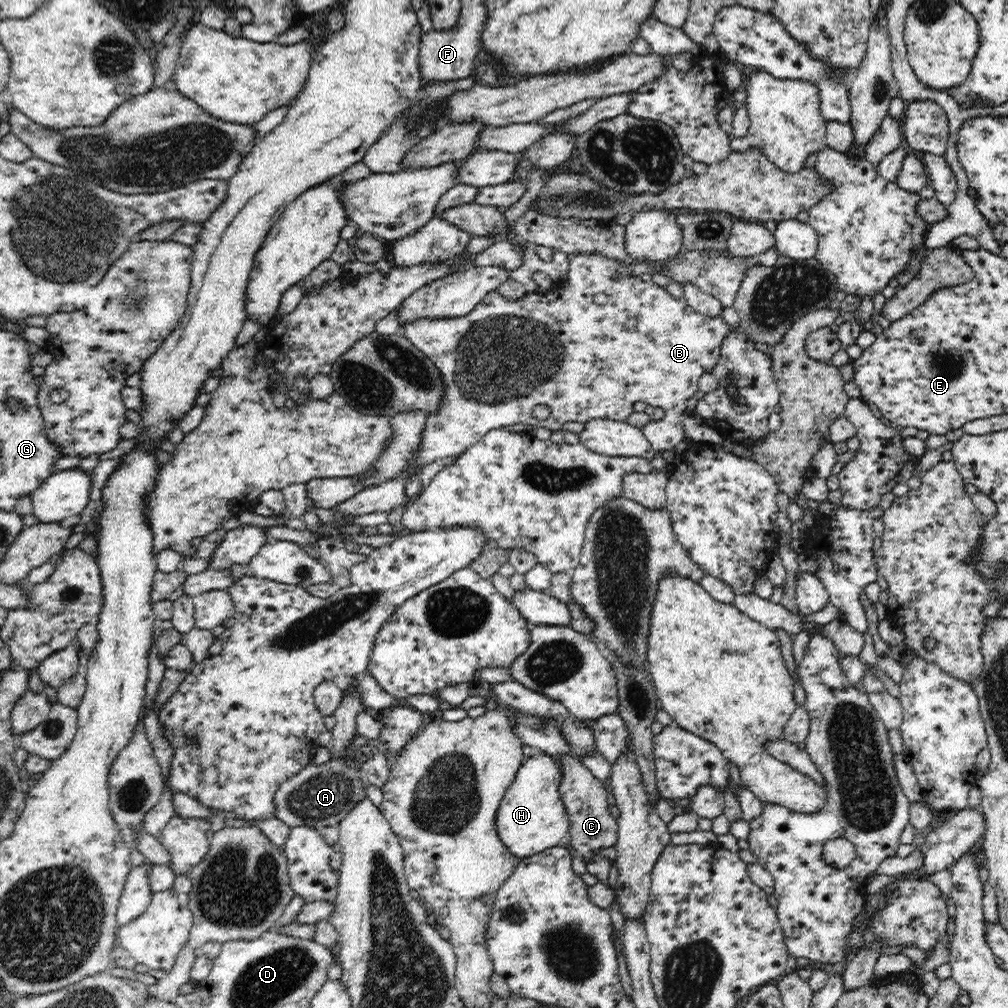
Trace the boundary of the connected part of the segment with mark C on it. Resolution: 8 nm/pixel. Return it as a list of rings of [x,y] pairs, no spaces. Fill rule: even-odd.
[[[568,755],[556,756],[563,766],[560,797],[563,800],[570,819],[570,828],[566,841],[574,848],[576,854],[584,860],[598,858],[598,853],[604,848],[615,848],[618,834],[617,818],[612,817],[608,808],[608,792],[604,782],[600,781],[593,772],[579,760]]]

